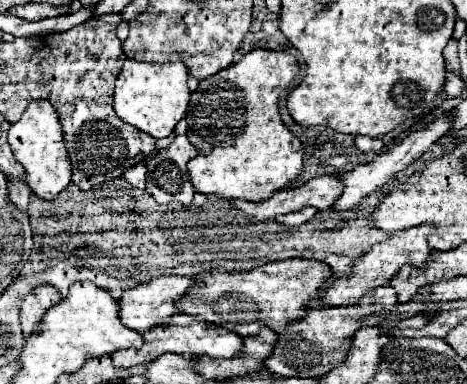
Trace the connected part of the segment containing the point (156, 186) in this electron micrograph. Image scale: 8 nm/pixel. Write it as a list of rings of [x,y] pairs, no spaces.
[[[176,136],[176,140],[166,150],[160,150],[146,160],[146,168],[148,168],[146,192],[152,194],[152,198],[158,204],[168,204],[168,202],[174,202],[174,200],[178,200],[182,204],[192,204],[192,198],[194,198],[196,190],[194,190],[194,186],[188,178],[186,164],[194,156],[196,156],[196,148],[192,144],[186,144],[186,136]]]

